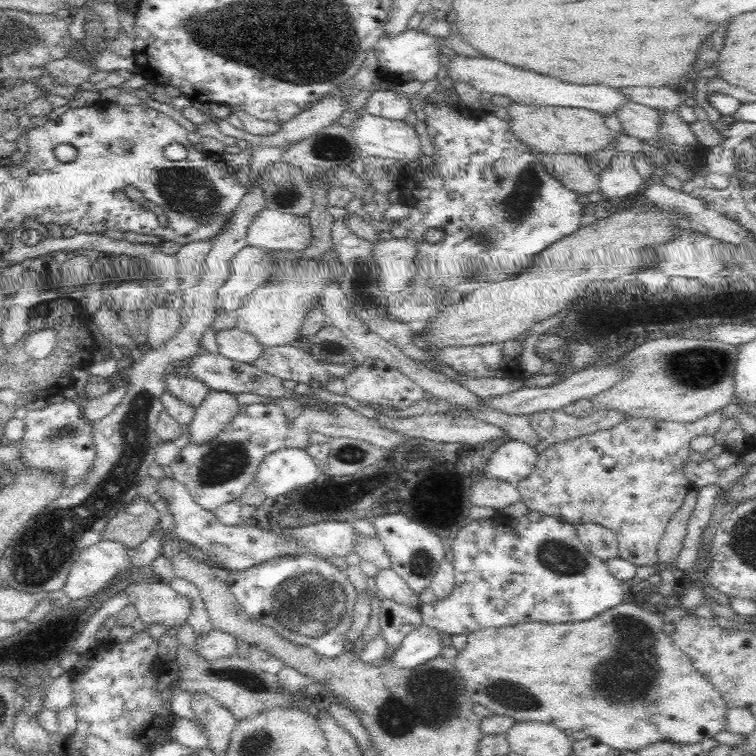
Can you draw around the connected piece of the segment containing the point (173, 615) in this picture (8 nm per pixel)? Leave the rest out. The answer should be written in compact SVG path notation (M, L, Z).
M157 580L141 581L130 584L124 593L130 604L134 604L140 619L148 624L162 624L166 629L180 628L186 624L192 601L178 594L170 584Z

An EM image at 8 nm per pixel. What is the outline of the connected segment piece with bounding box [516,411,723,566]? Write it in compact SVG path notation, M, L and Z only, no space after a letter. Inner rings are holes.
M720 411L692 424L654 418L629 418L612 429L598 430L594 434L552 444L539 455L535 470L516 484L521 502L530 511L555 516L574 526L582 522L600 524L614 533L619 545L619 558L636 566L656 565L657 549L667 524L682 506L688 492L693 490L683 470L686 460L689 460L690 442L696 436L714 436L722 422Z

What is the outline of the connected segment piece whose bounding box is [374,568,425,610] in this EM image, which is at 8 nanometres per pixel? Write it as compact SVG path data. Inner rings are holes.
M392 568L381 569L376 576L377 590L380 598L392 600L411 609L425 607L418 595L408 587L408 583Z

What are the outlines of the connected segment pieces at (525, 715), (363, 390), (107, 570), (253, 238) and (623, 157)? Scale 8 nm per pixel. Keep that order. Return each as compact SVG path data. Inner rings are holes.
M622 602L622 604L618 604L606 612L596 614L594 618L582 620L582 622L560 624L524 622L500 628L490 627L476 630L476 632L467 635L465 648L458 650L456 657L452 658L451 662L454 667L458 668L458 673L462 675L466 688L468 688L468 694L472 696L472 702L488 708L494 715L510 716L516 719L516 722L538 721L553 724L568 733L582 730L588 737L597 738L616 750L635 751L658 742L696 744L704 739L714 739L718 732L724 731L726 728L728 706L717 690L714 689L714 685L708 681L708 677L698 673L688 656L674 646L672 637L666 633L666 630L662 629L662 626L664 626L664 619L660 611L656 609L642 610L634 604ZM610 622L618 634L610 634Z
M363 359L356 368L353 369L348 376L345 376L343 383L346 387L348 396L360 404L368 403L374 406L397 406L398 411L405 410L414 406L423 399L425 391L421 386L418 386L410 377L402 374L402 371L396 370L388 366L380 359Z
M104 539L86 548L75 560L62 586L65 600L78 600L106 587L119 572L127 570L127 551L124 544Z
M262 209L247 230L247 244L271 251L304 251L312 242L309 216Z
M619 152L611 158L608 168L604 168L599 174L599 192L604 196L605 203L617 205L626 203L636 197L637 188L643 184L643 178L640 177L636 167L634 167L633 155L631 152Z

